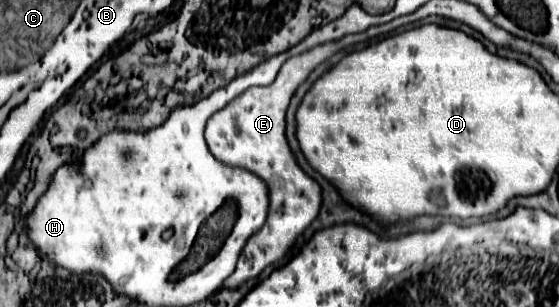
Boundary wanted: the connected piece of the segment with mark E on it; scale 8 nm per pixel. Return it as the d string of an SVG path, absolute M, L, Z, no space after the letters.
M362 31L356 35L346 35L338 41L322 43L322 45L312 47L300 55L294 55L282 65L282 69L272 85L250 87L248 91L244 91L242 95L232 99L224 109L216 111L208 119L206 143L212 151L212 155L216 159L224 161L228 167L240 167L240 169L246 169L246 171L254 173L256 177L264 179L268 185L268 201L270 201L268 223L264 223L264 227L260 227L260 231L256 231L256 235L252 235L246 241L246 245L238 257L236 271L222 285L222 289L238 289L248 279L258 277L268 265L274 265L280 259L284 259L286 253L290 251L290 247L294 245L296 237L300 237L304 233L304 229L318 217L320 203L322 203L320 187L316 185L316 181L306 177L306 173L298 167L294 155L290 153L290 147L288 147L288 141L284 135L284 129L286 129L284 115L286 115L290 97L294 95L298 85L308 77L308 73L318 63L322 63L330 55L334 55L338 49L344 49L354 43L364 43L364 41L368 41L368 33Z

